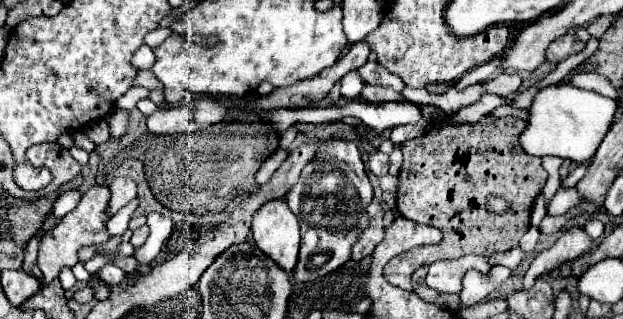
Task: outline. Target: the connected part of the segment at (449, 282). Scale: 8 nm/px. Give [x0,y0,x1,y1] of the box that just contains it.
[425,255,489,293]

